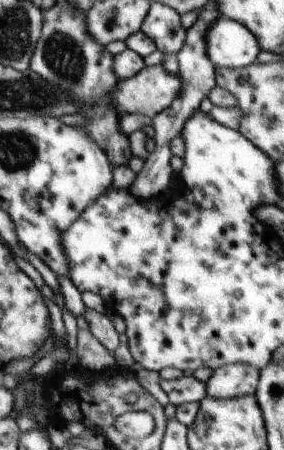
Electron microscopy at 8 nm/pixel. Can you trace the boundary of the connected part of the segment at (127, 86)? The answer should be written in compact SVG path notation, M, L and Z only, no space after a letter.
M146 65L136 76L116 84L112 106L120 117L130 113L153 117L167 109L180 90L180 76L170 74L162 65Z

